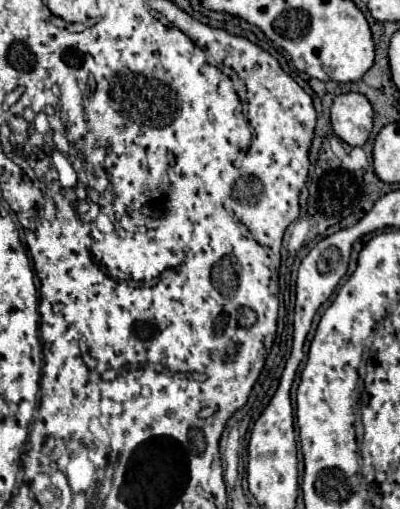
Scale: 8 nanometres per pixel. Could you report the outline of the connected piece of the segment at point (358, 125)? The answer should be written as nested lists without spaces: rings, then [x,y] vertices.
[[[362,93],[338,95],[330,107],[334,133],[350,147],[364,145],[372,131],[372,105]]]

